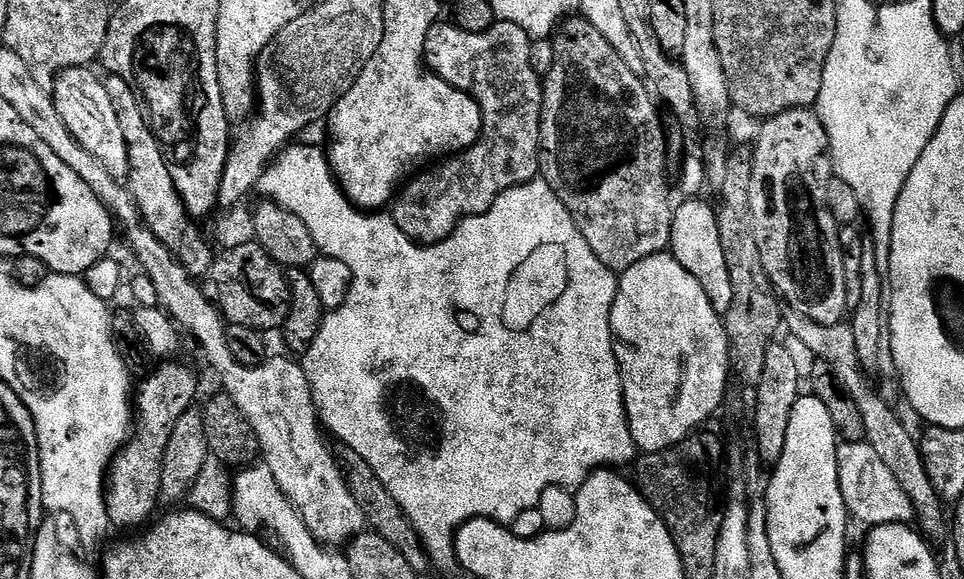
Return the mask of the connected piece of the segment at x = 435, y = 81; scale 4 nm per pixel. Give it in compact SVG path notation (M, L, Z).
M404 8L400 16L391 17L391 27L393 24L396 29L385 35L366 79L330 117L330 163L345 195L362 210L391 205L398 189L413 173L429 162L468 151L484 131L483 114L475 97L450 86L424 59L426 38L441 20L436 8L421 12Z

